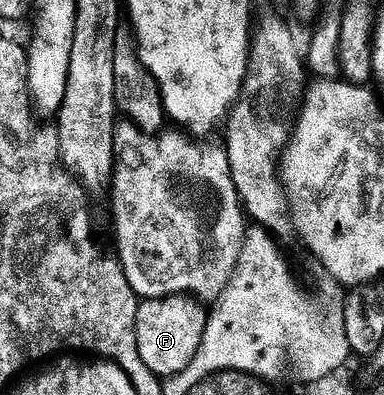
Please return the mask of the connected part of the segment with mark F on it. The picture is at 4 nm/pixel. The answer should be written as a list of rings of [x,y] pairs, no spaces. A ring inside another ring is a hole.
[[[167,296],[161,300],[141,299],[136,333],[138,334],[138,354],[146,362],[146,370],[161,378],[171,378],[182,374],[198,354],[202,346],[204,331],[208,325],[209,313],[203,312],[201,305],[188,296]]]

